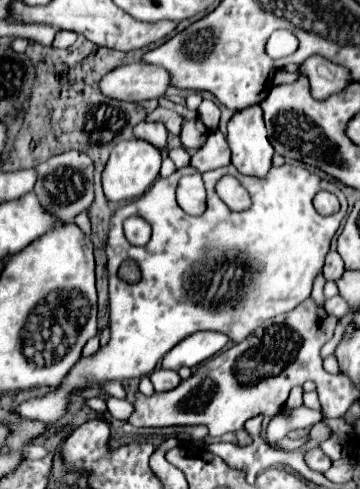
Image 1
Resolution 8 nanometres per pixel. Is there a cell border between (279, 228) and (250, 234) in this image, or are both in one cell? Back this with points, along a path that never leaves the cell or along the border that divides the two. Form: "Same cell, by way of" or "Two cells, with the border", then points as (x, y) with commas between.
Same cell, by way of (265, 230)

